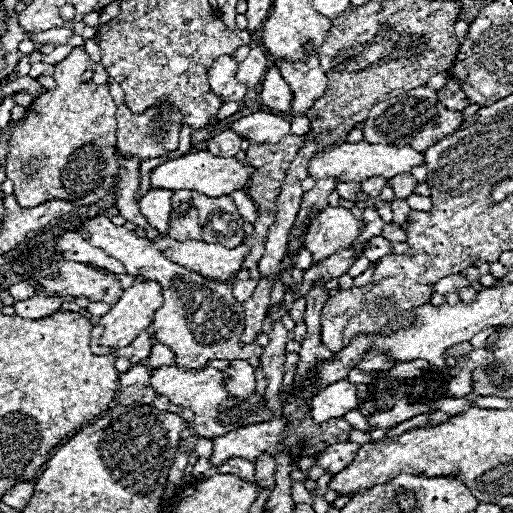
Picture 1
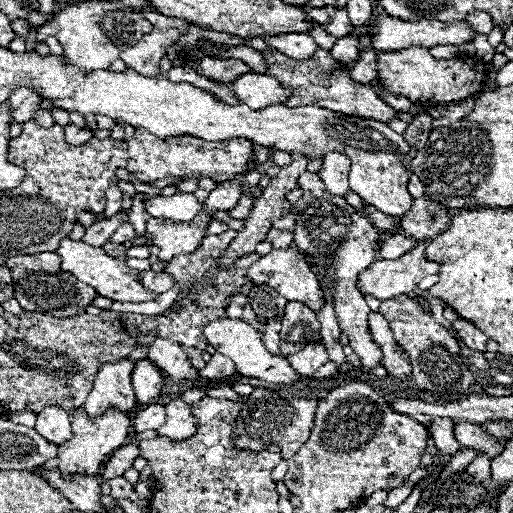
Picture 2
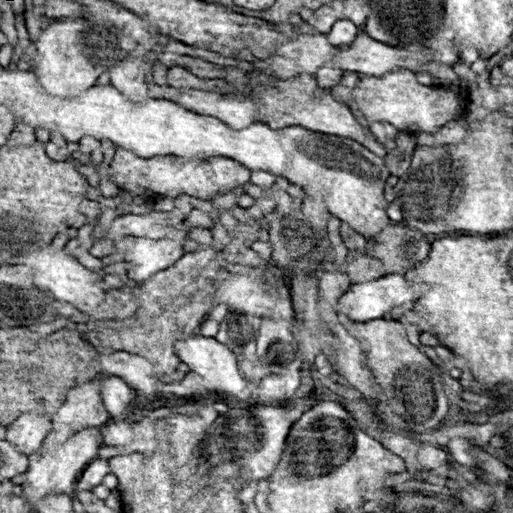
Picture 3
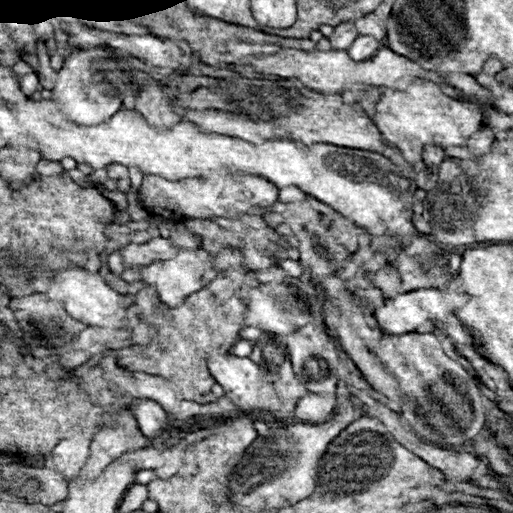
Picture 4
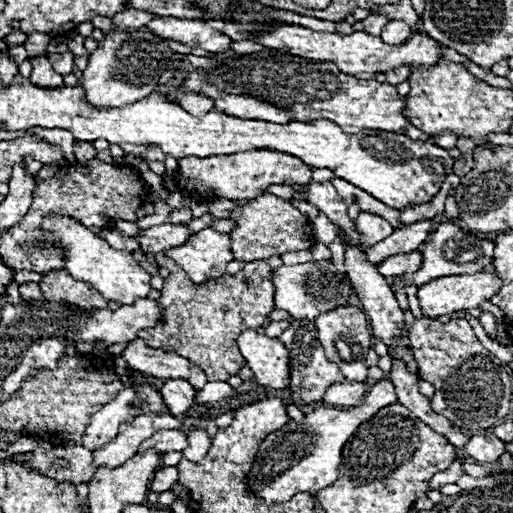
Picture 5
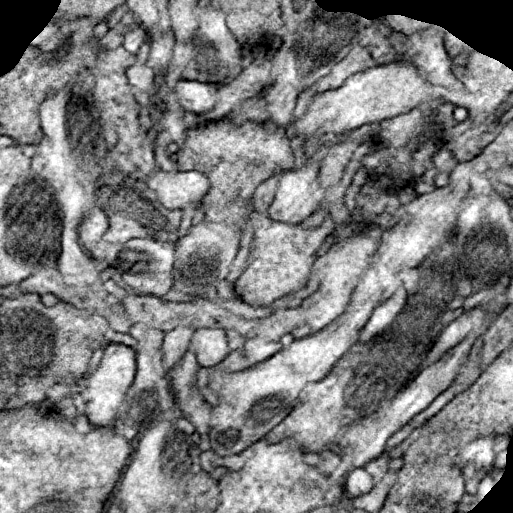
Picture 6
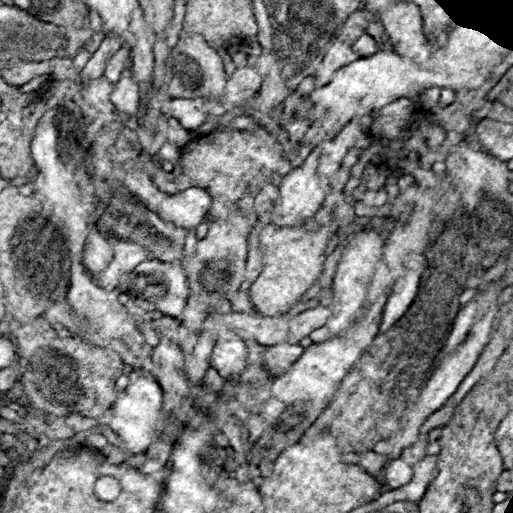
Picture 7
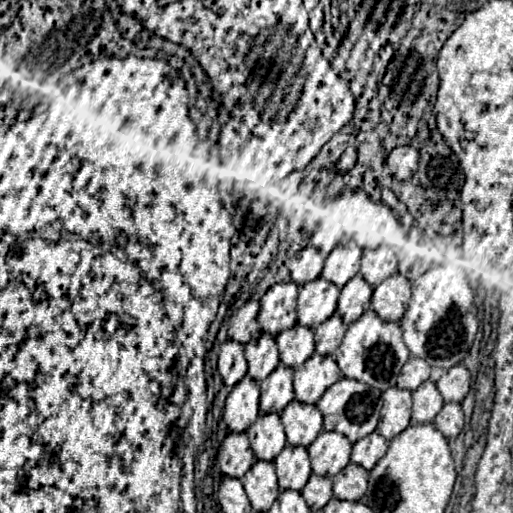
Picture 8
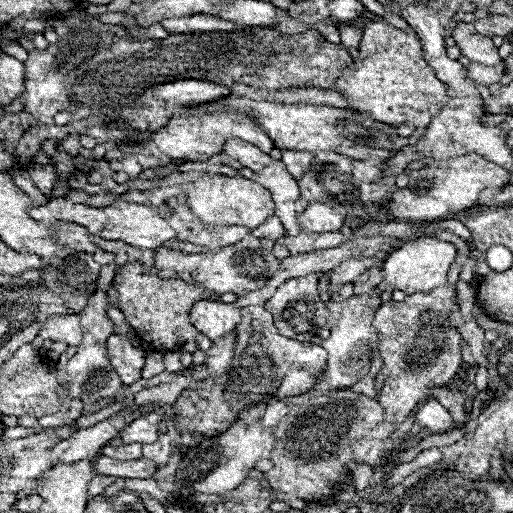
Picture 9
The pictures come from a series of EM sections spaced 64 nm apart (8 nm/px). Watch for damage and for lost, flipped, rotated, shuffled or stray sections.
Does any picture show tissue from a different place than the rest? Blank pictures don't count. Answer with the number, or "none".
8

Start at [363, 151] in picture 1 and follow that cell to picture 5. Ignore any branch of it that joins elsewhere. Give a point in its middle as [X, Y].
[87, 258]

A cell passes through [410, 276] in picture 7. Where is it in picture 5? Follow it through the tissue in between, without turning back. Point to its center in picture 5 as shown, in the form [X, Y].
[242, 107]

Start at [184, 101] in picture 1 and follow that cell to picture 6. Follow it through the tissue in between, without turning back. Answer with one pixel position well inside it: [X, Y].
[35, 76]

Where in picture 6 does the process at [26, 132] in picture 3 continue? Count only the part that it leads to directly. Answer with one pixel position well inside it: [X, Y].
[443, 158]

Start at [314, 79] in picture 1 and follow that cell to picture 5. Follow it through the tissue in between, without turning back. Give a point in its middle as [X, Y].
[122, 449]

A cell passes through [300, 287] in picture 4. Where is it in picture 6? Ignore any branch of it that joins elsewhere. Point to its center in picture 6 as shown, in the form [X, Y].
[204, 255]

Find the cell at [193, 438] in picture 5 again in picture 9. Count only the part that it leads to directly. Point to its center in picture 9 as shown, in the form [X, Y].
[139, 432]

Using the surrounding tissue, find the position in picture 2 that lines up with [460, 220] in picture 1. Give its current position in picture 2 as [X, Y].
[67, 175]

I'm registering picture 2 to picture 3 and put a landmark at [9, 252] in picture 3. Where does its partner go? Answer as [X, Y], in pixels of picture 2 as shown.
[30, 239]

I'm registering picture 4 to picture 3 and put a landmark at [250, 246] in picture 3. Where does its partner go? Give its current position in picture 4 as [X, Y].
[281, 265]

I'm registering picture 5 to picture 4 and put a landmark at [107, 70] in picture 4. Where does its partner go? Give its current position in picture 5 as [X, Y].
[142, 51]

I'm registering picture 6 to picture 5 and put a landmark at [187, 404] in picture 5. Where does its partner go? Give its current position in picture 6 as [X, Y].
[178, 98]

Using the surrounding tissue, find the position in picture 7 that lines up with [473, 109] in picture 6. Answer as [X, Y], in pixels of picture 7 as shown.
[460, 89]

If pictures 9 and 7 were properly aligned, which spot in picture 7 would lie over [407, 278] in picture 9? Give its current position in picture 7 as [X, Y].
[133, 397]

